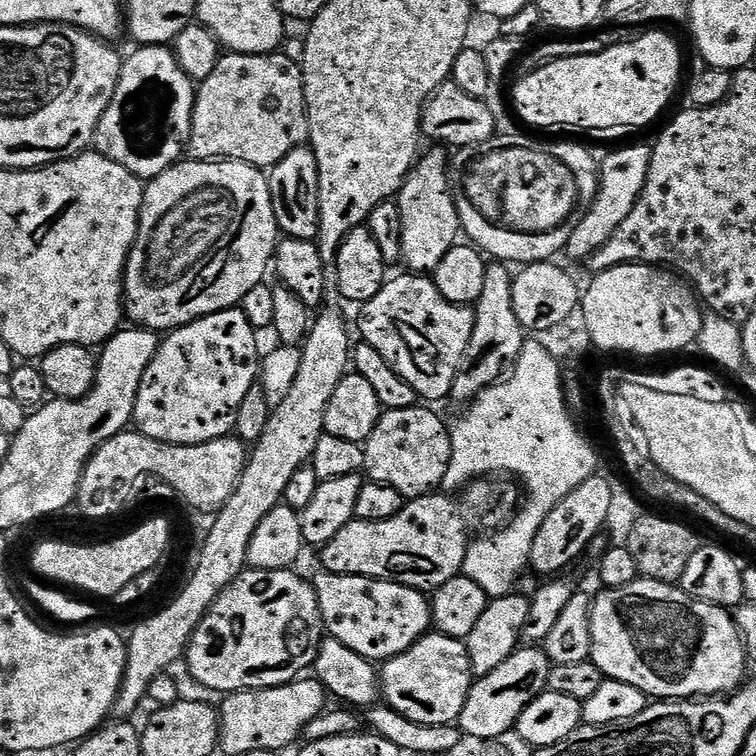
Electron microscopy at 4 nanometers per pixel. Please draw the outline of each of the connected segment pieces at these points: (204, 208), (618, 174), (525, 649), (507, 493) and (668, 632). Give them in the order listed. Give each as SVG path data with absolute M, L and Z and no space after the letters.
M189 160L147 181L136 241L124 267L124 311L137 328L167 334L203 316L240 305L249 290L265 283L282 233L274 218L267 175L237 160Z
M647 143L632 144L629 148L620 148L617 152L610 153L605 160L599 161L600 189L596 195L596 201L590 206L582 222L574 226L574 234L570 234L570 242L566 249L567 255L572 255L580 262L587 261L589 256L602 250L602 246L606 246L610 238L614 238L614 230L618 230L618 226L626 222L630 210L634 210L646 186L646 174L650 170L651 157L652 150Z
M521 646L516 653L498 670L490 670L490 674L479 677L473 683L470 694L466 698L466 706L462 710L458 727L465 737L473 736L479 742L498 738L499 735L515 729L518 718L534 698L546 691L552 663L540 646Z
M481 478L459 493L460 504L455 504L452 501L455 499L448 494L443 494L444 496L429 494L409 499L404 509L394 514L394 518L386 518L382 522L366 522L354 518L346 526L342 526L342 530L338 530L338 534L334 534L334 538L330 538L328 544L319 549L320 560L324 563L321 564L323 571L343 576L365 576L375 580L389 580L402 586L418 588L425 594L431 593L446 582L450 582L450 578L461 575L470 543L468 531L475 524L485 524L488 527L485 529L492 530L501 522L507 521L517 511L522 500L521 489L515 483L504 483L508 484L492 485L492 482Z
M638 578L634 582L630 582L630 586L625 588L604 588L600 590L600 593L595 593L590 616L590 634L592 635L590 659L592 663L598 666L598 670L602 670L604 677L618 682L626 682L630 686L638 686L638 690L642 690L649 698L655 698L660 702L679 702L693 698L719 698L725 694L731 694L741 684L745 683L744 671L750 667L748 654L744 650L744 639L740 636L733 613L729 609L719 608L713 604L690 598L679 586L657 580Z

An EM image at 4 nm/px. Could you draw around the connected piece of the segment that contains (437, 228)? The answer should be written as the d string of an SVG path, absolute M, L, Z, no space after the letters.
M425 151L417 159L398 193L402 214L400 255L403 263L408 263L407 271L412 274L435 273L438 262L446 258L462 232L456 209L454 184L450 179L450 156L447 151L436 151L440 152Z

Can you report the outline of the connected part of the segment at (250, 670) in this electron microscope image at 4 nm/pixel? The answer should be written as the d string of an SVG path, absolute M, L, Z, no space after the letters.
M283 568L273 572L257 572L255 570L246 570L227 590L220 595L214 602L214 606L206 614L204 621L198 626L198 630L192 635L192 640L188 644L186 653L186 665L188 672L204 688L209 688L212 692L219 694L231 694L233 692L246 692L249 688L277 688L283 684L290 684L293 680L303 677L304 672L313 667L316 663L316 655L320 649L320 641L325 639L324 619L318 606L315 587L308 584L300 576L295 576L295 571Z

